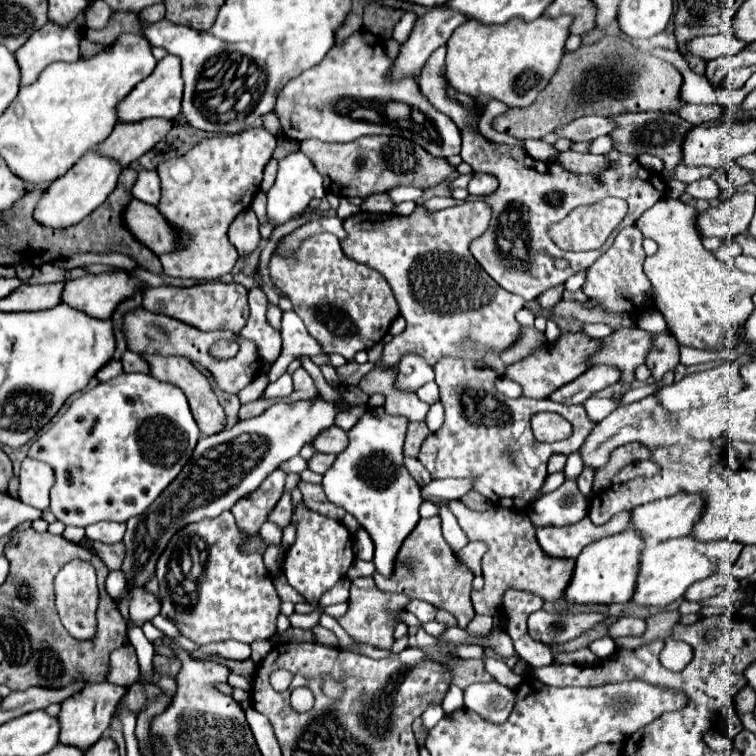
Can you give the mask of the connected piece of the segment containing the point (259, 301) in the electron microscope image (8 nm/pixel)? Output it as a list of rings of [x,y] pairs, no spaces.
[[[249,290],[249,306],[251,316],[239,336],[255,342],[259,358],[273,364],[281,353],[282,339],[280,332],[273,330],[273,326],[267,322],[267,294],[263,290]]]

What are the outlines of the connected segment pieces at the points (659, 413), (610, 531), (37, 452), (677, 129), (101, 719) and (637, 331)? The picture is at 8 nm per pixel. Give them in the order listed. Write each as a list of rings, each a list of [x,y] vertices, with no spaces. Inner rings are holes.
[[[647,396],[647,398],[639,400],[639,402],[617,408],[615,412],[611,412],[605,420],[601,420],[595,426],[595,432],[591,432],[587,436],[587,440],[583,442],[583,446],[579,448],[583,466],[587,466],[587,468],[603,468],[609,462],[611,452],[615,448],[619,448],[623,444],[631,444],[635,440],[645,444],[647,448],[665,448],[665,446],[679,444],[681,442],[679,434],[675,432],[675,426],[667,418],[669,418],[667,410],[663,410],[663,406],[659,406],[655,396]]]
[[[621,512],[619,516],[613,516],[607,524],[595,526],[586,515],[583,520],[571,526],[547,526],[537,530],[537,540],[543,552],[551,558],[577,558],[579,552],[589,546],[591,542],[597,542],[601,538],[613,536],[629,528],[629,512]]]
[[[123,372],[73,400],[61,420],[31,444],[29,458],[51,464],[55,472],[49,510],[57,520],[73,526],[89,526],[99,520],[127,522],[131,516],[143,514],[163,488],[175,480],[191,458],[199,438],[201,432],[193,420],[187,398],[175,384],[159,382],[151,374]]]
[[[641,112],[641,114],[619,114],[613,116],[611,122],[615,124],[615,130],[609,134],[613,138],[613,150],[617,152],[629,152],[629,156],[639,158],[639,154],[647,152],[653,156],[659,156],[665,164],[663,176],[665,180],[673,178],[673,170],[681,160],[681,142],[693,124],[685,122],[677,114],[663,114],[663,112]]]
[[[103,682],[103,684],[89,684],[81,692],[69,696],[67,700],[63,700],[61,702],[61,712],[57,716],[59,726],[61,726],[59,742],[65,744],[65,746],[81,748],[83,752],[87,748],[91,748],[99,738],[103,738],[103,732],[107,730],[107,726],[111,722],[115,706],[119,704],[119,700],[123,698],[125,692],[127,692],[127,688],[123,688],[123,686]]]
[[[619,328],[611,336],[599,340],[601,346],[589,356],[589,366],[615,366],[621,372],[621,384],[635,380],[635,368],[645,362],[645,354],[651,346],[651,338],[641,328]]]

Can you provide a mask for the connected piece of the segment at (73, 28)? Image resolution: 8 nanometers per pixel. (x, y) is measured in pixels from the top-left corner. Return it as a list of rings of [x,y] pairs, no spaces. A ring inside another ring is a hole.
[[[83,14],[69,26],[59,28],[47,22],[17,52],[15,60],[21,70],[21,86],[33,84],[51,62],[79,60],[79,32],[83,30]]]

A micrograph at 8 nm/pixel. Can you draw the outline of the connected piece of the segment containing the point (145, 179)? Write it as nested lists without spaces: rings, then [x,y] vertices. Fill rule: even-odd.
[[[141,170],[135,184],[133,184],[131,194],[133,194],[133,198],[155,206],[159,202],[159,176],[157,176],[157,172],[155,170]]]

